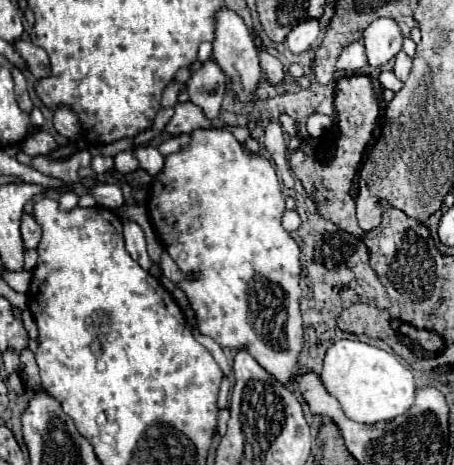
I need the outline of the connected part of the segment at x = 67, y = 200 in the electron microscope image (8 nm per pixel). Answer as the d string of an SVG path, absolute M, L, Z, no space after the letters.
M65 191L65 193L61 193L61 197L59 197L59 209L63 209L63 211L71 211L71 209L77 207L77 201L79 201L79 197L77 197L75 193Z

